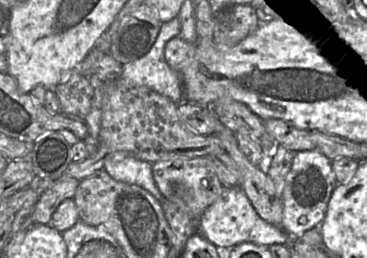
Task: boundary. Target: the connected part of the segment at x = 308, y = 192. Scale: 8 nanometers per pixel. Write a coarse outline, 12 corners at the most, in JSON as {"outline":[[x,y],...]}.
{"outline":[[318,150],[295,152],[280,225],[290,240],[322,223],[337,186]]}

